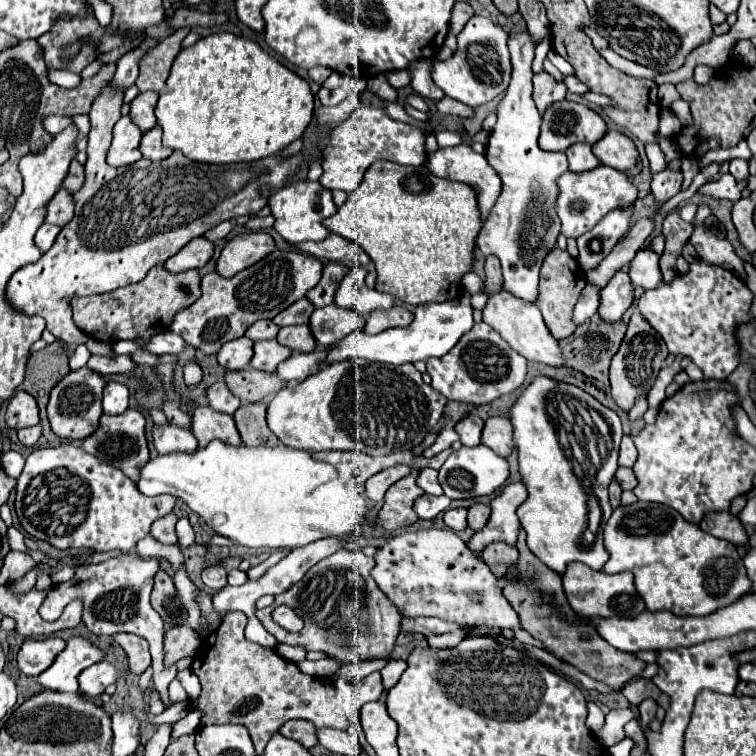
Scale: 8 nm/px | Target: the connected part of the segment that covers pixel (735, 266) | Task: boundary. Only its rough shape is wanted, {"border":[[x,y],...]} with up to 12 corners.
{"border":[[703,224],[691,244],[697,254],[745,280],[743,262],[725,238]]}

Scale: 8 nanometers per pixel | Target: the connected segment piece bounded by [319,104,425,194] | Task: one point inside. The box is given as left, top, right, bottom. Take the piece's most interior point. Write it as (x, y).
(368, 134)

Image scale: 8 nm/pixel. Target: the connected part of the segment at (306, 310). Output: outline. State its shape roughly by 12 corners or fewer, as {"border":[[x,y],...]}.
{"border":[[307,298],[285,308],[273,322],[277,326],[309,324],[313,304]]}

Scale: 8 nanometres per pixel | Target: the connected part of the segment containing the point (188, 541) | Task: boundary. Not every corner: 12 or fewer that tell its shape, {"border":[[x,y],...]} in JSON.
{"border":[[187,517],[176,523],[180,549],[195,542],[195,534]]}

